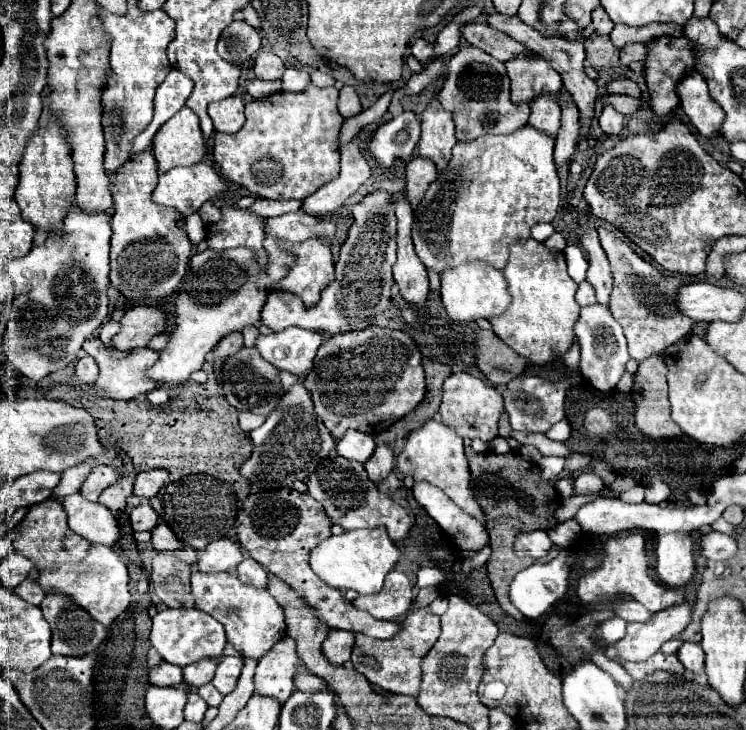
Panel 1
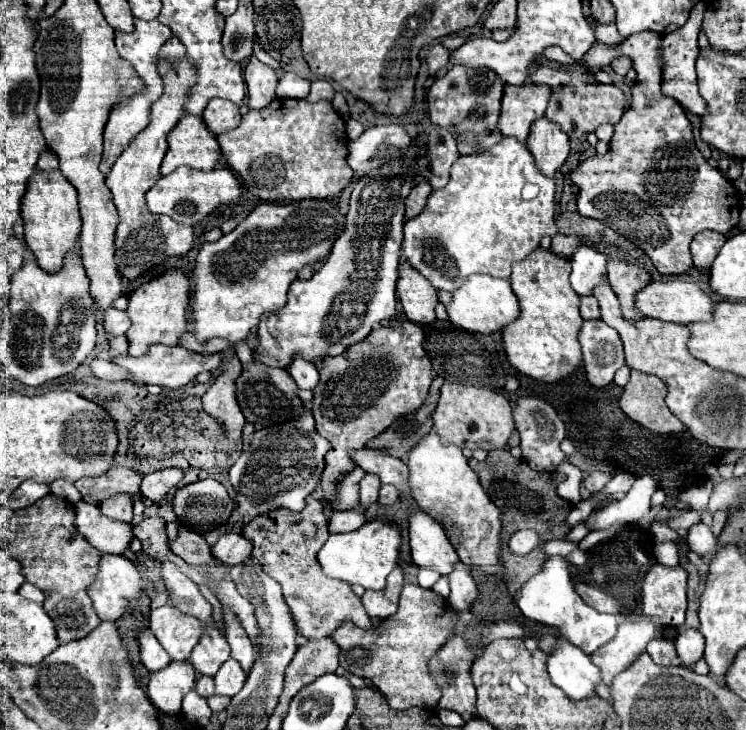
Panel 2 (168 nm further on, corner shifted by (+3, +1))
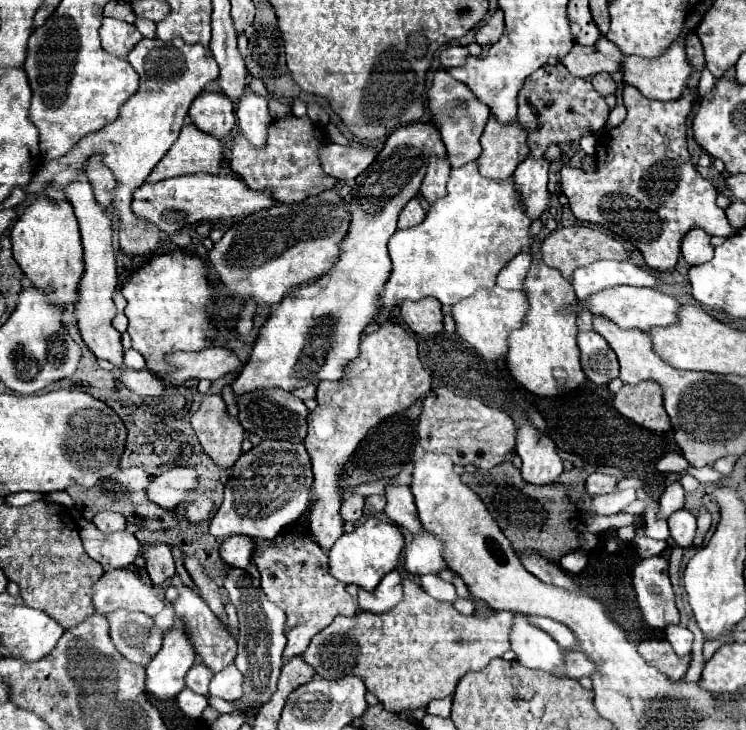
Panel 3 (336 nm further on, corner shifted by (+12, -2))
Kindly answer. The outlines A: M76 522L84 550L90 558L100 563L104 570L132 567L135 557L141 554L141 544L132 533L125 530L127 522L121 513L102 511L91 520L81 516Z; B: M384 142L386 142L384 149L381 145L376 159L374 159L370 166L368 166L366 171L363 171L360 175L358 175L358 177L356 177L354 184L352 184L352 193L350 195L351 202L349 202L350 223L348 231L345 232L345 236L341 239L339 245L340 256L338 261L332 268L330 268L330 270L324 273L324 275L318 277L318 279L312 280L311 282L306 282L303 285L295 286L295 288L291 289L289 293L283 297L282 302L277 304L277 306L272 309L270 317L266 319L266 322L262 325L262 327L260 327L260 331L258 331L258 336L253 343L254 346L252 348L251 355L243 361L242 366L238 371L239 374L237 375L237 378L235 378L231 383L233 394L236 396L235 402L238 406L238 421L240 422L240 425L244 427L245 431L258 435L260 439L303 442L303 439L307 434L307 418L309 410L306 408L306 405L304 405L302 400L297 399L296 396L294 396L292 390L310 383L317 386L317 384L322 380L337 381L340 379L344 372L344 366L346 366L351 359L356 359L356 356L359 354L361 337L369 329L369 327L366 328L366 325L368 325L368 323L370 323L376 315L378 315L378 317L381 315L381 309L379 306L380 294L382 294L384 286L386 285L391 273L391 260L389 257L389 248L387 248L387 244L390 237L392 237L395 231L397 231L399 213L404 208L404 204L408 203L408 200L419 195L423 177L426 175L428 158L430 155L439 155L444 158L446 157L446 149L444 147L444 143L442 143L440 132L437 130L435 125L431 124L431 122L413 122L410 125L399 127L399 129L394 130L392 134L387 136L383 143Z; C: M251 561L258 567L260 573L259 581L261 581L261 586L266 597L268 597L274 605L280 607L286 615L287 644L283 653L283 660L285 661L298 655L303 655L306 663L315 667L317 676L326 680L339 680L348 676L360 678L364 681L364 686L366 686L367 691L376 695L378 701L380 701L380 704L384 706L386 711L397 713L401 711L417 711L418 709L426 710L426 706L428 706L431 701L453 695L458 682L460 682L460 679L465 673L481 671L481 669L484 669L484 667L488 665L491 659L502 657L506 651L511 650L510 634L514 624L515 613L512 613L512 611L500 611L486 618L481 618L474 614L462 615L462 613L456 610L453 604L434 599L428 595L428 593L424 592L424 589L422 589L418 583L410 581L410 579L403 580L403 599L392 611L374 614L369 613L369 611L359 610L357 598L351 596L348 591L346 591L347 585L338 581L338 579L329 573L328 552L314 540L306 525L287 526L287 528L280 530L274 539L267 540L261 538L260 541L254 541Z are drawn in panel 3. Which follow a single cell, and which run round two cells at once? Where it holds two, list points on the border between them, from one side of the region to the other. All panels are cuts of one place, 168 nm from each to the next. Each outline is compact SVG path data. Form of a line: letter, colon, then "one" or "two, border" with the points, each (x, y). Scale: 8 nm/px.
A: two, border (91, 519), (97, 528), (106, 532), (125, 530)
B: two, border (291, 392), (280, 386), (258, 387), (236, 396)
C: two, border (359, 612), (352, 617), (337, 615), (309, 641), (302, 651), (303, 654)

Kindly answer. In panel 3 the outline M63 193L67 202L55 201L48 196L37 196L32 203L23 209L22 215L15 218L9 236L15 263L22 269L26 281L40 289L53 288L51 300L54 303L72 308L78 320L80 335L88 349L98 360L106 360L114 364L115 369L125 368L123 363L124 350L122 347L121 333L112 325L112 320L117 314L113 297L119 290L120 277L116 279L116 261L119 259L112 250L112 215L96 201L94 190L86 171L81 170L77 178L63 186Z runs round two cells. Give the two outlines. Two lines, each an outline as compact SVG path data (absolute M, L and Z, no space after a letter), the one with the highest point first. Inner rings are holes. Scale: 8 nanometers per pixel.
M81 170L77 178L63 186L63 193L67 202L72 204L74 215L79 223L81 235L81 248L83 250L83 272L80 282L77 284L77 300L71 308L78 320L80 335L88 349L98 360L106 360L114 364L115 369L125 368L123 363L124 350L122 347L121 333L118 333L112 325L112 320L117 314L113 297L119 290L120 277L116 279L116 261L119 259L112 250L112 215L105 211L104 207L96 201L94 190L86 171Z
M41 195L23 212L8 230L15 263L22 269L28 283L40 289L53 288L52 302L70 307L77 300L77 284L84 267L79 223L72 204Z

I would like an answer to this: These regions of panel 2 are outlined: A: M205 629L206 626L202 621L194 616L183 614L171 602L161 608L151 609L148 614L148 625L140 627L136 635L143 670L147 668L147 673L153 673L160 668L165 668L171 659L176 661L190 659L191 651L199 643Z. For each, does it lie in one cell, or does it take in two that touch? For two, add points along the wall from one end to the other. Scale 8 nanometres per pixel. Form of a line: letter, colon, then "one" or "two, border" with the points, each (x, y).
A: two, border (147, 625), (158, 642), (170, 659)

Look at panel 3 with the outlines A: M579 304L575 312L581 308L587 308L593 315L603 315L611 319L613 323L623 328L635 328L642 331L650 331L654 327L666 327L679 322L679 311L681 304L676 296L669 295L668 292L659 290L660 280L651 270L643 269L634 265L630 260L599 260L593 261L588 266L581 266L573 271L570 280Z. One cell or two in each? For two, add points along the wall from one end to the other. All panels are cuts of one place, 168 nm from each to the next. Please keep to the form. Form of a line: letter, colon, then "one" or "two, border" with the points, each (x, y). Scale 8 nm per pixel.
A: two, border (658, 288), (619, 284), (600, 290), (579, 302)

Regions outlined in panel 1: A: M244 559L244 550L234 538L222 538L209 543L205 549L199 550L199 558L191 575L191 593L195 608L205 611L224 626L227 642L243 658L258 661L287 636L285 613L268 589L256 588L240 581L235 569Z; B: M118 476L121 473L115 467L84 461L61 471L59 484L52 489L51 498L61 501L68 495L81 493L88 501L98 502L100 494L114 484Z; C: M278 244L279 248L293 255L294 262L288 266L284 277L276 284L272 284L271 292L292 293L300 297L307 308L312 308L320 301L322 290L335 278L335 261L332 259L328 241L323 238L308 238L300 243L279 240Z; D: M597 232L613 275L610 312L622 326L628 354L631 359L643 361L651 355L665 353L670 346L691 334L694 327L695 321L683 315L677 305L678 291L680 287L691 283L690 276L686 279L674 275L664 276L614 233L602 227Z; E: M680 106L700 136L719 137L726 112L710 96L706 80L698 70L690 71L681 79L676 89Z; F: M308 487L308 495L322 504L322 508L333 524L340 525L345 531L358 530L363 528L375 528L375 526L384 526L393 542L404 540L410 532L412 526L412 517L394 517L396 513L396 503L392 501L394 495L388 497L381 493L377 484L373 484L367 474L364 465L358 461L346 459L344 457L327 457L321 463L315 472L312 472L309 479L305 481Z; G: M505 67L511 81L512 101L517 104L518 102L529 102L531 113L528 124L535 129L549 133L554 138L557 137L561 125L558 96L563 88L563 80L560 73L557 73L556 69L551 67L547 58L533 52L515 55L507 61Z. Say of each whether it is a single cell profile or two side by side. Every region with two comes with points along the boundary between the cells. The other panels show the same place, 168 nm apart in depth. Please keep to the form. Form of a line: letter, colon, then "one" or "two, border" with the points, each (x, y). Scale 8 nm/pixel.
A: two, border (194, 569), (206, 573), (222, 571), (234, 573)
B: two, border (93, 465), (81, 483), (78, 489), (79, 492)
C: one
D: one
E: one
F: one
G: two, border (557, 97), (545, 93), (538, 95), (529, 102)

